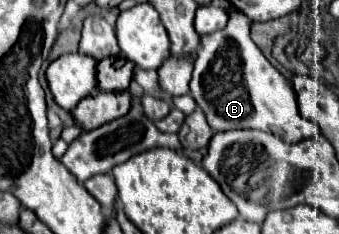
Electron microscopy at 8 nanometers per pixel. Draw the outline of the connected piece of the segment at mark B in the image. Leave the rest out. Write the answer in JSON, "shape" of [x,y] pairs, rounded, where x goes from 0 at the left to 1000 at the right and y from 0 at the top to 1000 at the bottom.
{"shape":[[[664,137],[599,154],[558,376],[634,564],[770,556],[847,615],[870,615],[944,568],[929,521],[882,487],[853,342],[794,274],[740,154],[676,154]]]}

